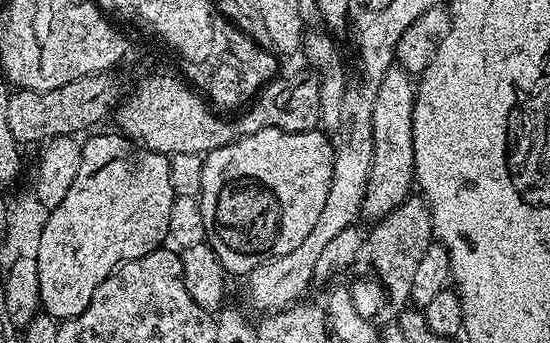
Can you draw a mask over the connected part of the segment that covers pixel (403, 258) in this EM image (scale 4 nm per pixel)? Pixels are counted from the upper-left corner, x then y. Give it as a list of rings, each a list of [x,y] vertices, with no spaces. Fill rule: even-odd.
[[[422,198],[405,200],[395,212],[391,212],[385,220],[375,223],[371,228],[374,229],[365,233],[356,271],[364,279],[379,280],[386,287],[386,297],[375,302],[374,312],[380,319],[394,322],[411,303],[412,281],[416,269],[420,267],[420,258],[424,258],[424,250],[428,250],[435,239],[430,208]]]

